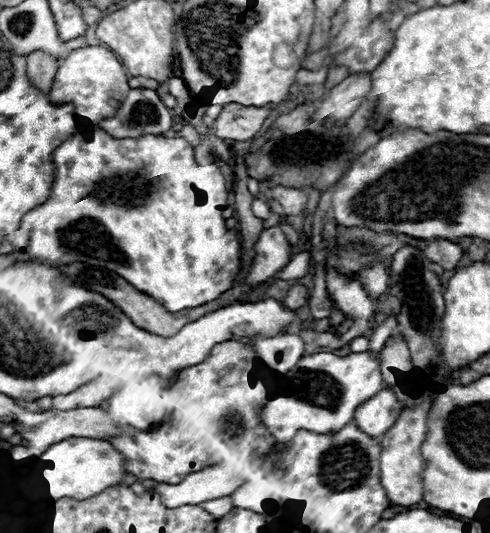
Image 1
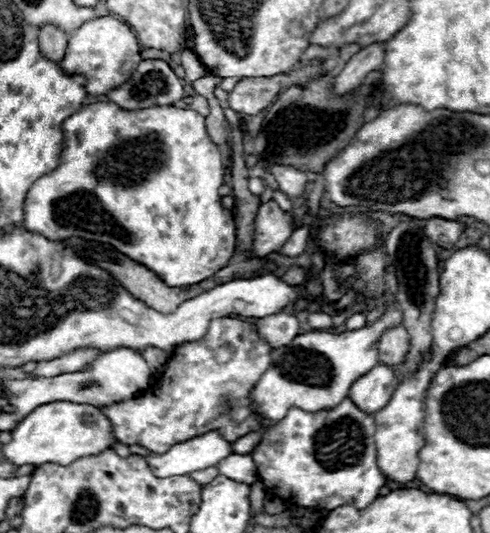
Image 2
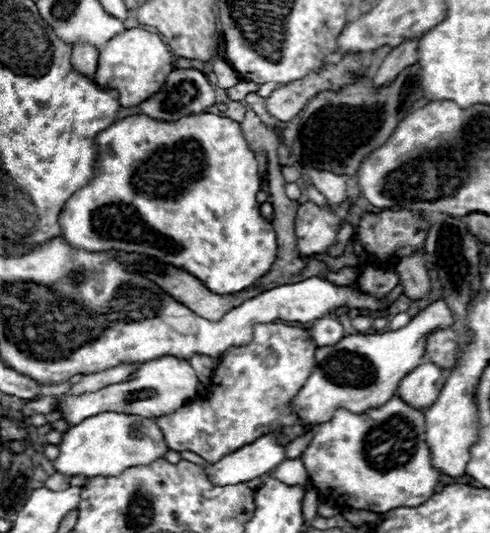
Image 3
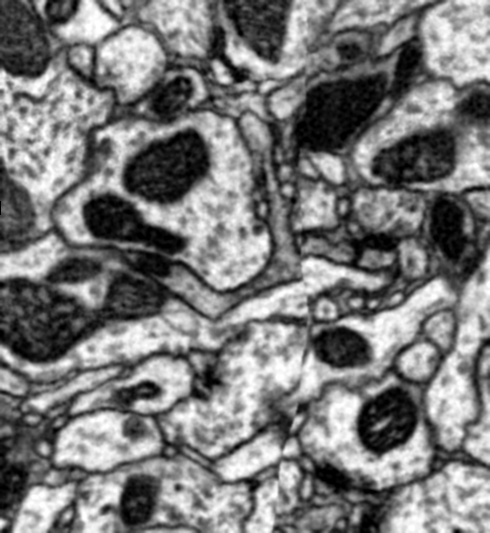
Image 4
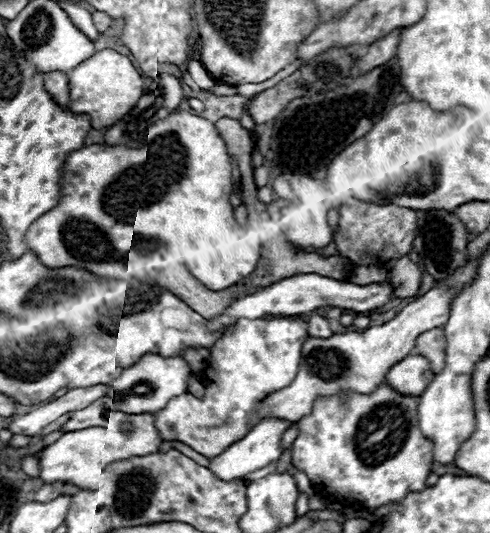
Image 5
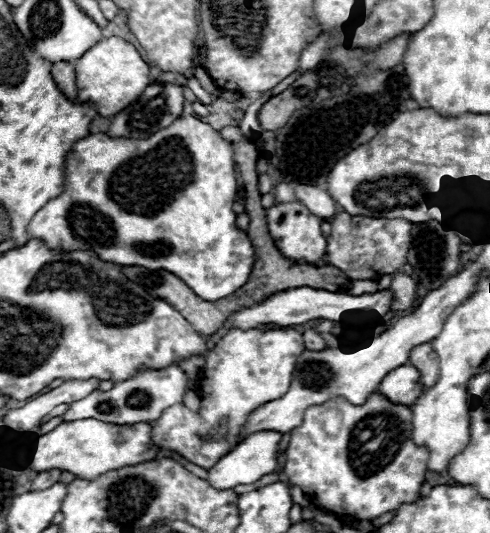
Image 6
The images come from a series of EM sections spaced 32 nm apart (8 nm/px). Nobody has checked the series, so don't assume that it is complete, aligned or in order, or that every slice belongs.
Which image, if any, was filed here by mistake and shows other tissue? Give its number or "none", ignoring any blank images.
none

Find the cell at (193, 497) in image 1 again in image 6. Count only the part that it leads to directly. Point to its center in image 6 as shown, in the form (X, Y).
(256, 457)

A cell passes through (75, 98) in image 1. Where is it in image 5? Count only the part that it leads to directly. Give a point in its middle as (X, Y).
(106, 86)

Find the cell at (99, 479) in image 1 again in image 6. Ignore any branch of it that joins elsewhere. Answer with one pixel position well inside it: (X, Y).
(87, 447)

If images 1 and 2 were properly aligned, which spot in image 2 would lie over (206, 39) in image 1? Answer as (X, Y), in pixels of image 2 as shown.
(218, 12)

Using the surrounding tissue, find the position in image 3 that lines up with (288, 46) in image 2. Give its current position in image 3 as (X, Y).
(319, 49)

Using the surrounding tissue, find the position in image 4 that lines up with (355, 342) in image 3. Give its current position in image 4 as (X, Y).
(352, 321)

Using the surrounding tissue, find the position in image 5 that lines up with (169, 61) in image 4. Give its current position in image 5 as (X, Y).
(144, 85)

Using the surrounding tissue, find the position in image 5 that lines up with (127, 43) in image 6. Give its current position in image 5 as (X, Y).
(120, 55)

